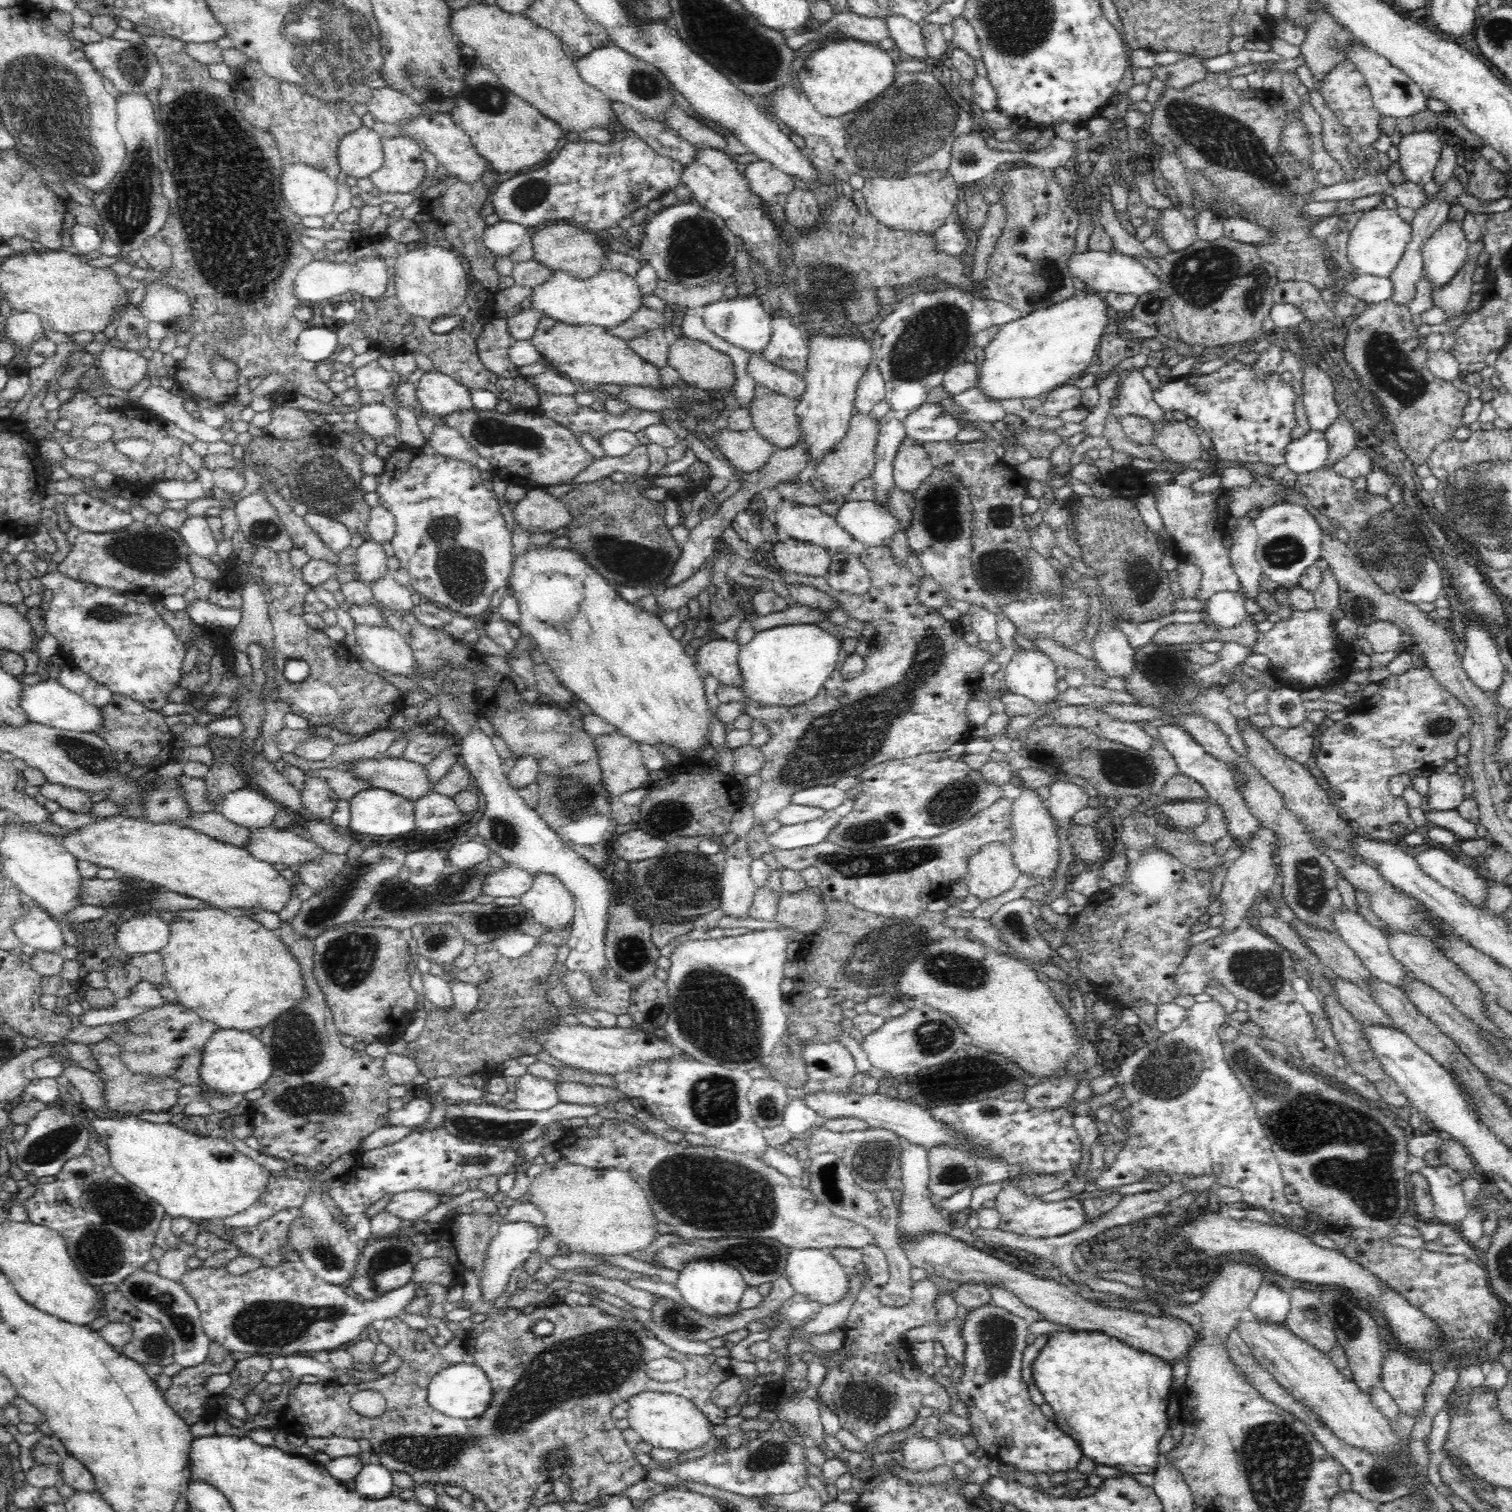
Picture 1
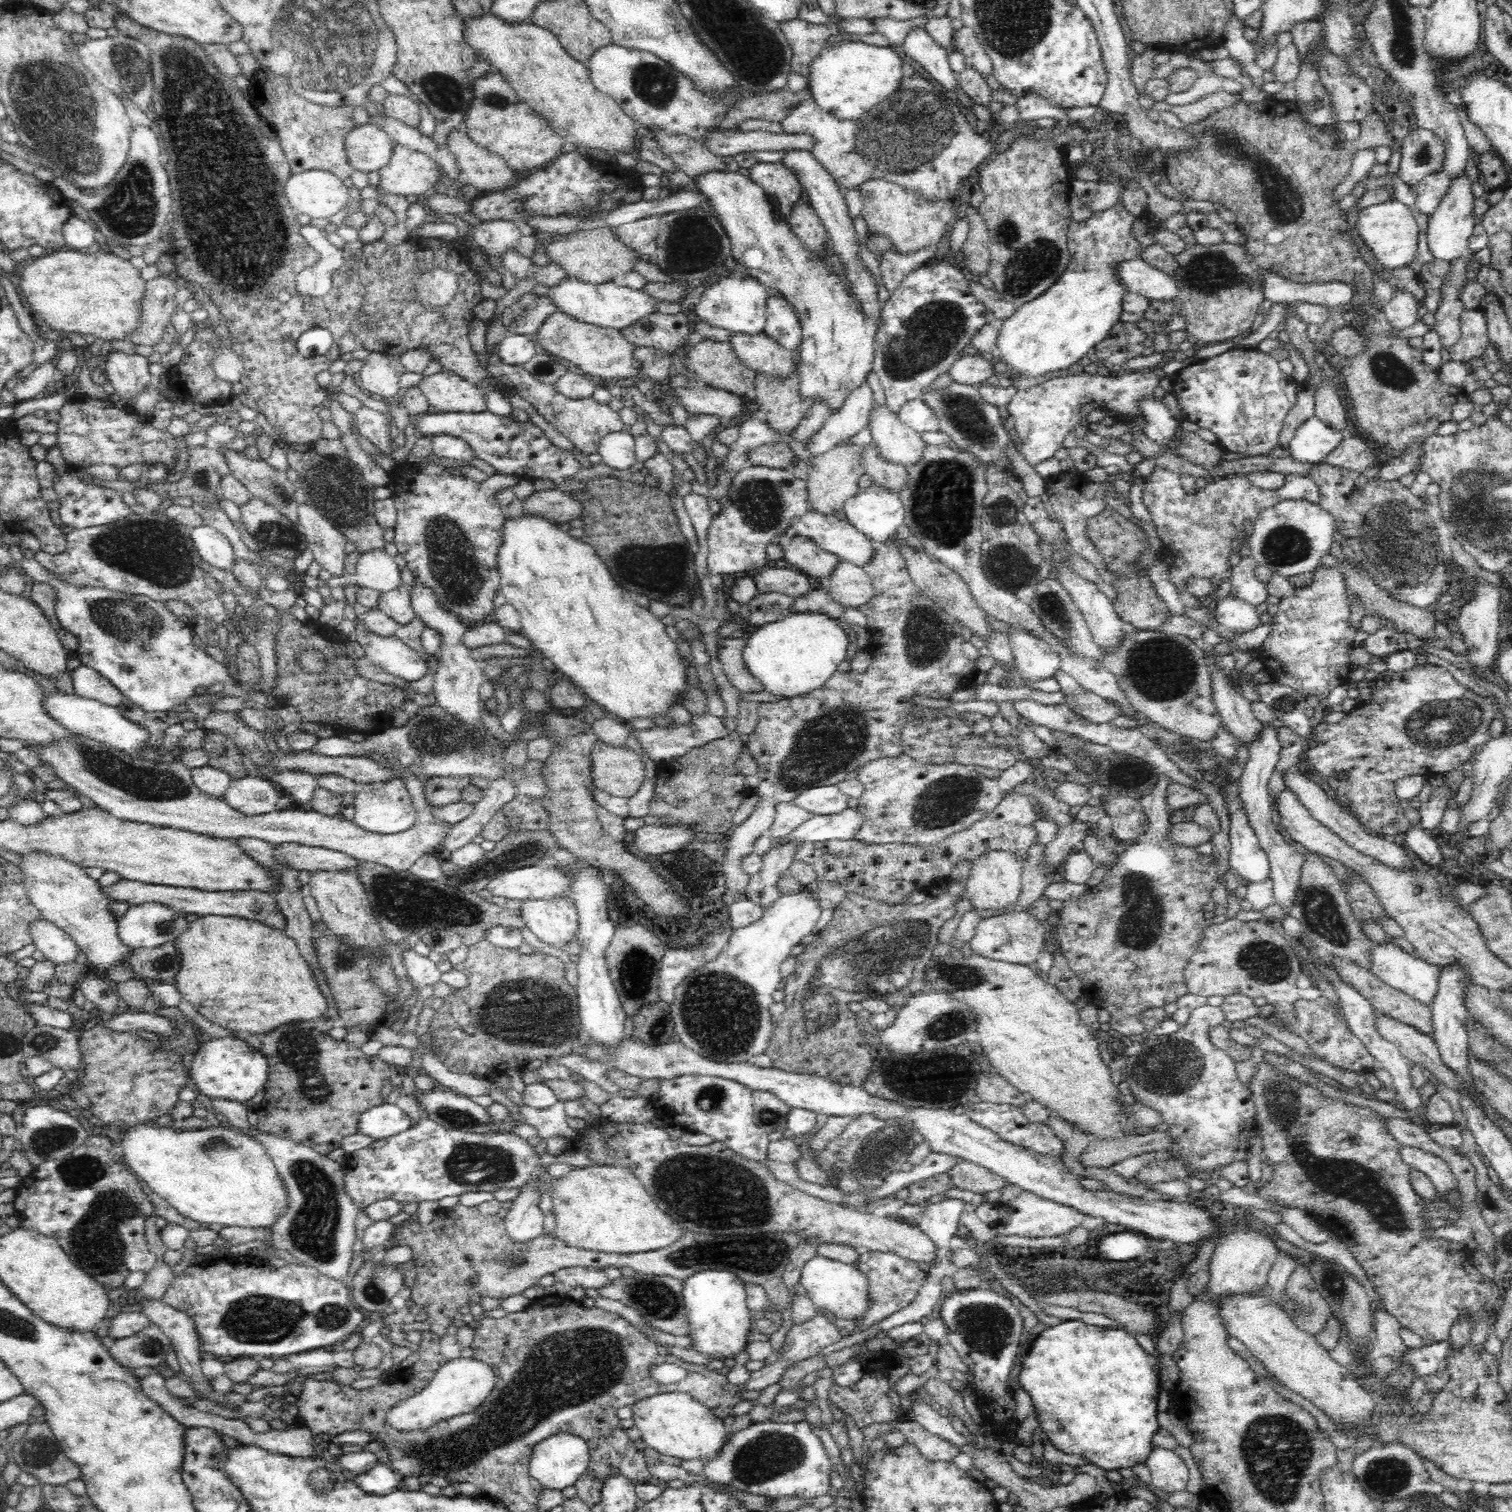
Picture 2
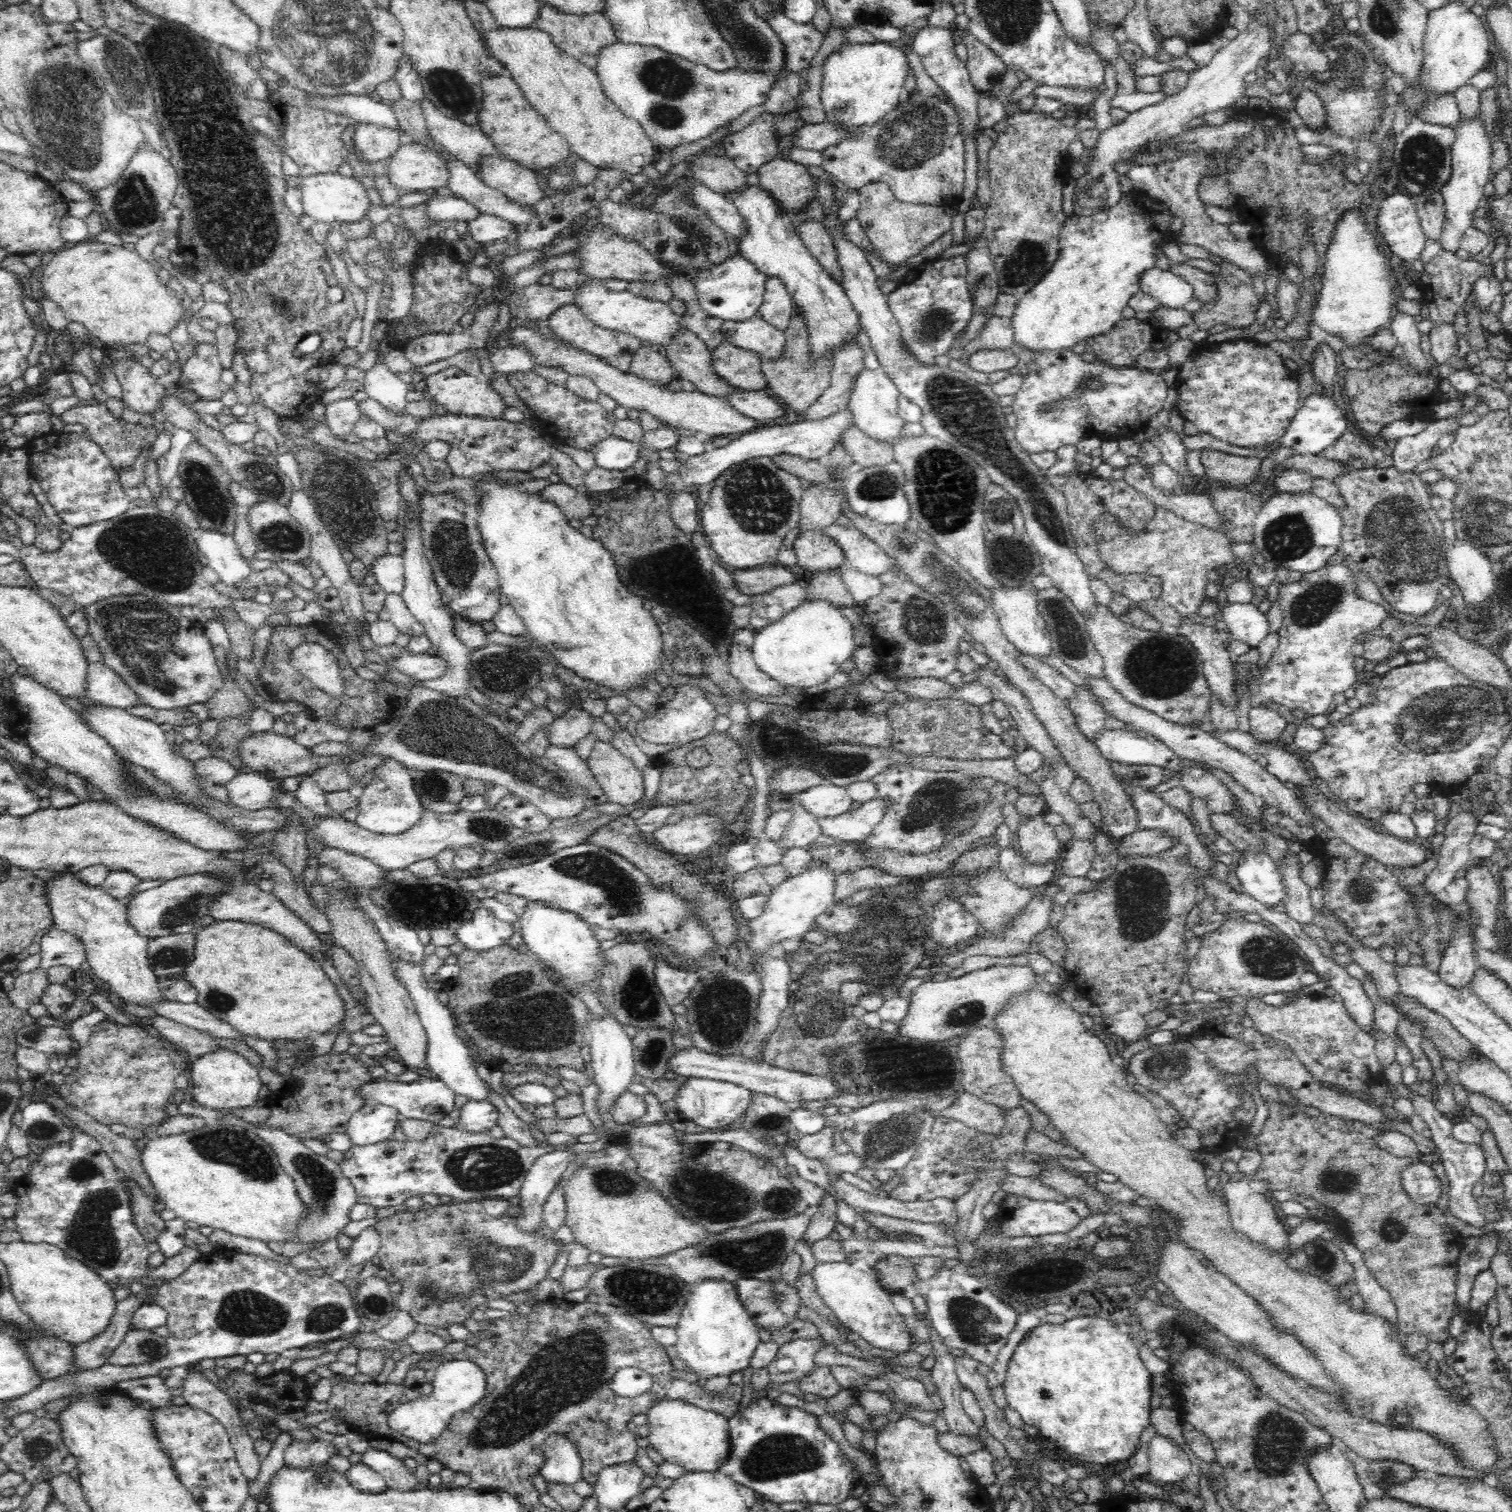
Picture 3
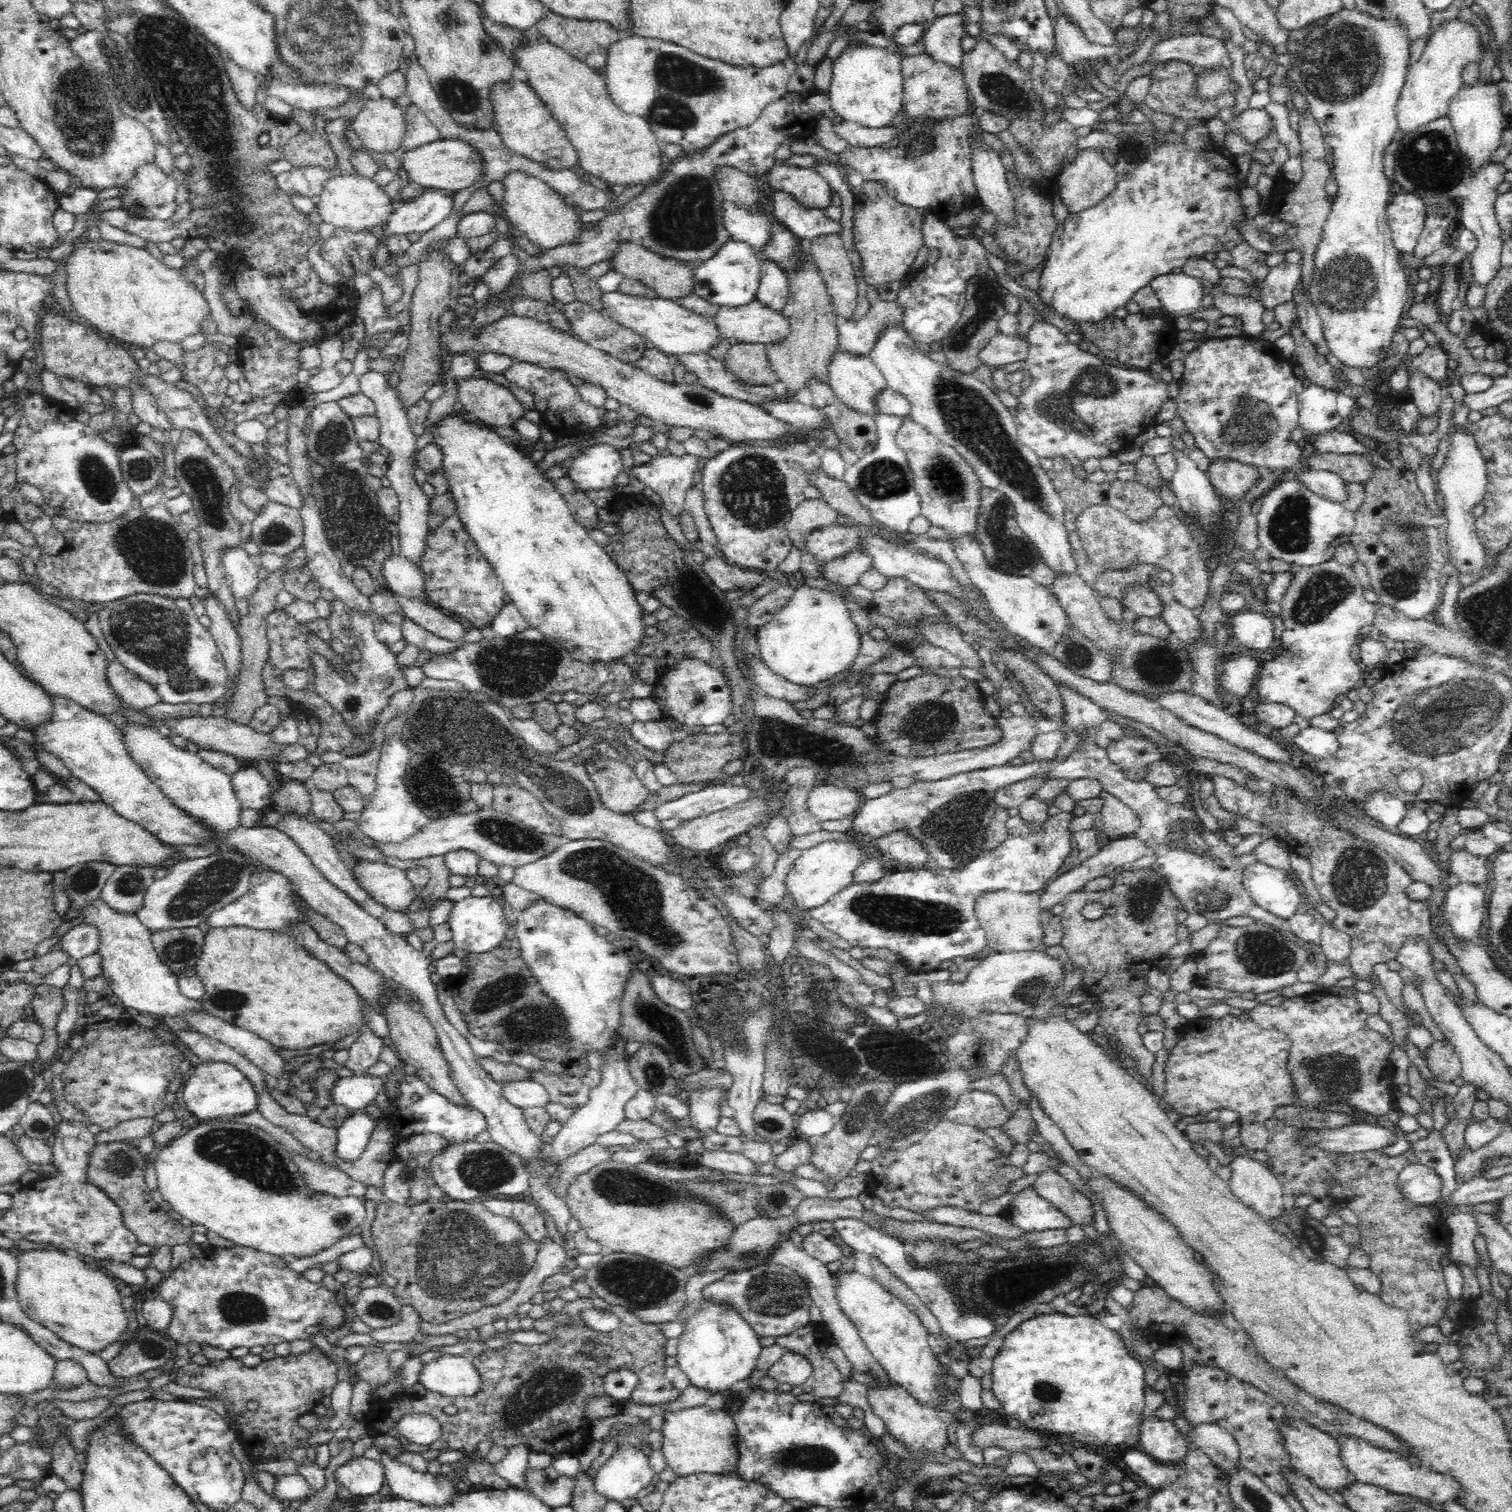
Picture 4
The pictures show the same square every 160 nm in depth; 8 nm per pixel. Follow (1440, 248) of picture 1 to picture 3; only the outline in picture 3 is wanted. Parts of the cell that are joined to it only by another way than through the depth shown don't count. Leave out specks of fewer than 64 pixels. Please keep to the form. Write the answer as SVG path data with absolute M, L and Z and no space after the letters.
M1479 115L1473 116L1473 119L1461 117L1455 130L1455 141L1451 152L1453 170L1450 179L1440 190L1444 197L1444 222L1442 222L1442 234L1439 235L1438 241L1444 250L1455 253L1458 251L1462 235L1466 229L1472 227L1474 210L1479 204L1485 202L1483 188L1486 182L1492 180L1490 160L1492 143Z

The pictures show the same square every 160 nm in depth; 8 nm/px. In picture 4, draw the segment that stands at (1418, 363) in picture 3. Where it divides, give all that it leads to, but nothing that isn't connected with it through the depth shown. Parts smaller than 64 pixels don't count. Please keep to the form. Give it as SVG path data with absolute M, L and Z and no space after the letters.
M1414 371L1409 378L1409 389L1413 403L1418 407L1419 417L1431 417L1439 412L1443 400L1444 382L1432 381L1422 372Z

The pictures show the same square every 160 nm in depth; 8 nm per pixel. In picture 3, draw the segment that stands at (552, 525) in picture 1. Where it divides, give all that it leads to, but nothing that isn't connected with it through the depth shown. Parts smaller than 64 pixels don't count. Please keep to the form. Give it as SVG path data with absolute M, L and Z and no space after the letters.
M562 481L546 485L541 490L540 496L556 504L563 511L564 517L568 521L581 521L593 514L591 502L588 501L587 495L580 493Z

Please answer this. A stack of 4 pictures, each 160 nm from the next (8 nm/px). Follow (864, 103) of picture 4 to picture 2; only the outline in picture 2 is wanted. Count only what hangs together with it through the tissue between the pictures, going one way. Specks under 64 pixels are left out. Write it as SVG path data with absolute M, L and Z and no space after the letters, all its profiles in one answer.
M843 41L824 48L810 64L810 72L806 76L813 100L820 109L842 120L860 119L874 106L885 102L886 98L898 90L902 82L902 65L907 59L899 48L880 47L862 42Z

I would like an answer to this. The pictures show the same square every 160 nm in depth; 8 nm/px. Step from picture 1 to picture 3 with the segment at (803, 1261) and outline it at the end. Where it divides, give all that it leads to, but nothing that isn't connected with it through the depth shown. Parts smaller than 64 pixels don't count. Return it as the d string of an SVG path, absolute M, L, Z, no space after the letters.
M844 1262L816 1263L811 1272L815 1292L822 1297L823 1304L834 1311L834 1316L852 1332L856 1332L870 1346L880 1350L896 1352L898 1356L911 1351L912 1334L910 1323L896 1309L893 1297L886 1294L870 1275Z

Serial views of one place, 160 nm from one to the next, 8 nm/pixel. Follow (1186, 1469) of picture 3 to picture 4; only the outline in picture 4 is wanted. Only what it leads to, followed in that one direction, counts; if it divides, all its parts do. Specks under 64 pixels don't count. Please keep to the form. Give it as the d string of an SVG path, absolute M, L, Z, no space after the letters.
M1151 1415L1144 1416L1141 1421L1138 1447L1152 1459L1164 1464L1178 1462L1189 1449L1188 1441L1180 1435L1174 1421L1160 1420Z

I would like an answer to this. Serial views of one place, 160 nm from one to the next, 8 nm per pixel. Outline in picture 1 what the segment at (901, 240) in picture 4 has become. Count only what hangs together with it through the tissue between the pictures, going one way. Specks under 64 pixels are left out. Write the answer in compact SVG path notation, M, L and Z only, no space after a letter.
M931 171L907 178L868 178L861 189L867 211L890 230L935 232L956 213L959 186L949 171Z

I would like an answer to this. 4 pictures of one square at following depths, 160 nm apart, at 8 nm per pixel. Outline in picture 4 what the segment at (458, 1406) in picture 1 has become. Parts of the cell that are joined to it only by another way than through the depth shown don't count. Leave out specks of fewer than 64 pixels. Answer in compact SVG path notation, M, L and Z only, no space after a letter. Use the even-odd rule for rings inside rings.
M444 1354L422 1366L418 1383L446 1398L468 1398L478 1393L482 1380L470 1358ZM435 1413L404 1415L396 1424L396 1429L409 1445L431 1445L441 1437L442 1428Z

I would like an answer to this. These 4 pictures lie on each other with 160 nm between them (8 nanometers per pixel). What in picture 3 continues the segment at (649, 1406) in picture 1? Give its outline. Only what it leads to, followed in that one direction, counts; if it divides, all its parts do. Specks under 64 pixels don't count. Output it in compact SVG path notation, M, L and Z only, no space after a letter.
M663 1399L646 1415L650 1427L649 1444L665 1458L665 1462L681 1466L687 1472L719 1471L730 1456L729 1422L718 1412L704 1410L682 1399Z

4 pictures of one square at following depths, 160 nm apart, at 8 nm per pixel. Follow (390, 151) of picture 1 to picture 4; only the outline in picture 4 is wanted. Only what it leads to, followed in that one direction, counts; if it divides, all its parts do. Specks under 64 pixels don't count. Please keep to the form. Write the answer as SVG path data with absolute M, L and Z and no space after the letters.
M438 139L430 144L419 146L416 150L406 150L403 154L401 173L420 190L439 189L453 193L472 186L485 174L482 155L466 141L460 139Z

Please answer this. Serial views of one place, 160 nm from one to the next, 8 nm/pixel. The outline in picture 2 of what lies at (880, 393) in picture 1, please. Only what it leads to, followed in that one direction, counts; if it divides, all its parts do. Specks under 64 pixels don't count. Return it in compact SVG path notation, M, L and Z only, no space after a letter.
M865 381L858 386L842 404L836 414L832 414L819 432L808 442L808 452L816 457L835 448L840 442L850 439L862 431L874 406L873 391Z

